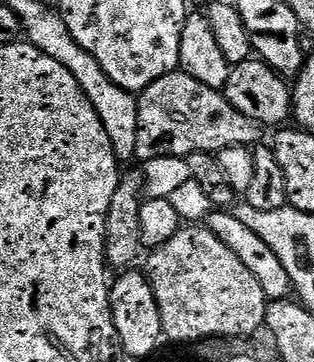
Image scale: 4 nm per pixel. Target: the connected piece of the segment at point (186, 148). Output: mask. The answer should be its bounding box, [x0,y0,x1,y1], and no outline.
[134,70,264,163]

